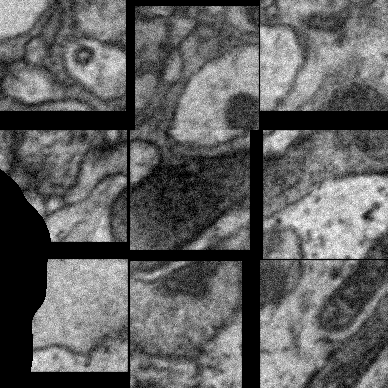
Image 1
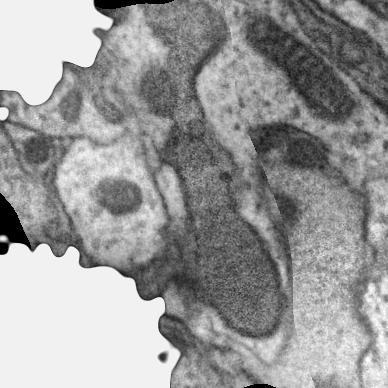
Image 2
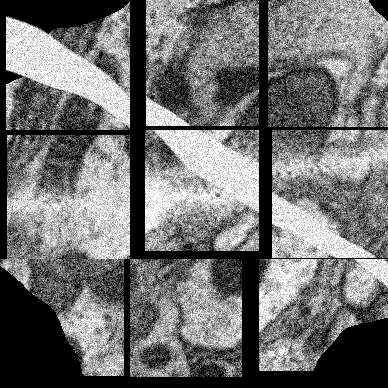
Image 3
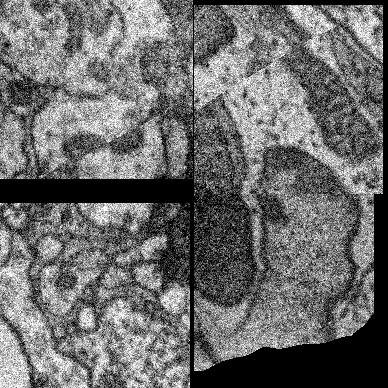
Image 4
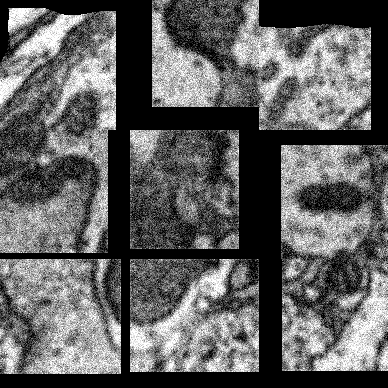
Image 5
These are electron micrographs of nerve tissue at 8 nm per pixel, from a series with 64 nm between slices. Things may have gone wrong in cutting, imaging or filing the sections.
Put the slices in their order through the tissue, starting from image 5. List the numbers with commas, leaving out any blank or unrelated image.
5, 4, 2, 3, 1

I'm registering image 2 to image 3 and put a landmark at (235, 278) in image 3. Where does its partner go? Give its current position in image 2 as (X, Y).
(114, 202)

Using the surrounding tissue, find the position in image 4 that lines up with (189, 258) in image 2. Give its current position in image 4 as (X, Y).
(176, 235)

